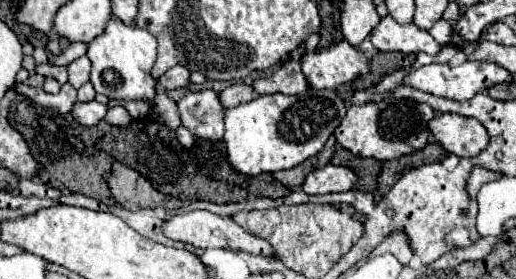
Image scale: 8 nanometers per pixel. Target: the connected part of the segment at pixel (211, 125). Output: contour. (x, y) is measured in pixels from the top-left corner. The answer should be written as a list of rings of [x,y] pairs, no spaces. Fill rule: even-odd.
[[[213,90],[187,92],[179,102],[181,124],[199,138],[221,140],[223,138],[223,106],[219,94]]]

